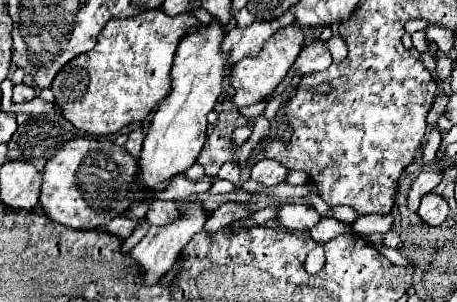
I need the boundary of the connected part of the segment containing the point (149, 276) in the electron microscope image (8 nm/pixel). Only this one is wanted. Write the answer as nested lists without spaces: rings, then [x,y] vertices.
[[[186,202],[182,208],[180,208],[180,218],[168,226],[150,226],[146,236],[132,248],[130,256],[142,266],[144,270],[144,280],[148,286],[156,284],[176,262],[180,250],[190,242],[190,238],[194,234],[198,234],[202,230],[206,222],[206,210],[202,208],[202,204],[198,202]]]

